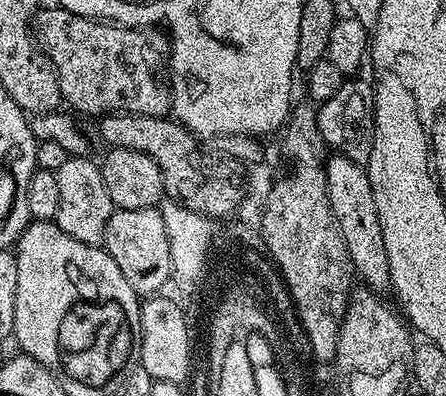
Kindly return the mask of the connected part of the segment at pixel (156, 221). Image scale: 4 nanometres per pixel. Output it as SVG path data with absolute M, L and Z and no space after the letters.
M160 207L144 208L143 210L123 210L118 208L111 214L111 222L107 222L107 234L103 245L109 257L119 266L123 278L131 282L131 290L135 290L138 297L148 298L156 296L162 291L165 283L170 283L173 274L171 262L171 242L167 234L167 226L163 226L163 214Z

